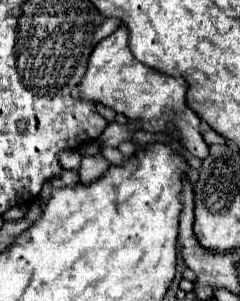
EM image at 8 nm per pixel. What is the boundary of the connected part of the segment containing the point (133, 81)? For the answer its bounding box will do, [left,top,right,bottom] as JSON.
[71,27,209,159]

